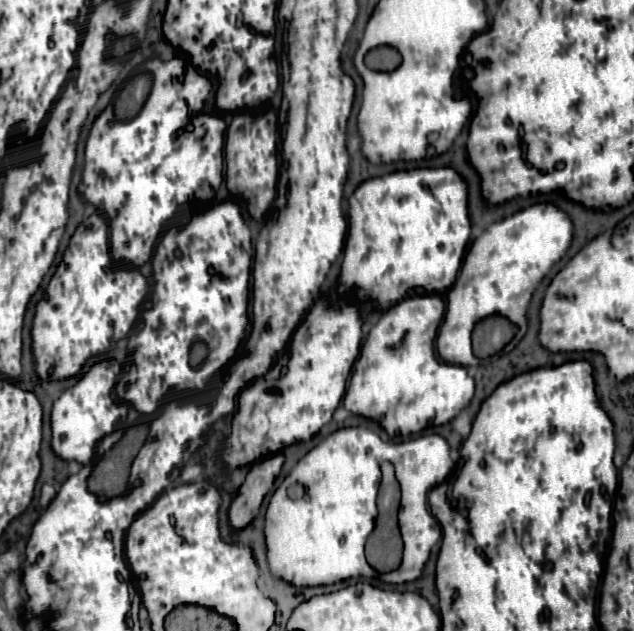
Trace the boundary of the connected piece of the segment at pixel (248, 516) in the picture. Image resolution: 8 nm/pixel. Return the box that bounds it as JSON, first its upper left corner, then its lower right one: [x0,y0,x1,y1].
[228,454,284,530]

